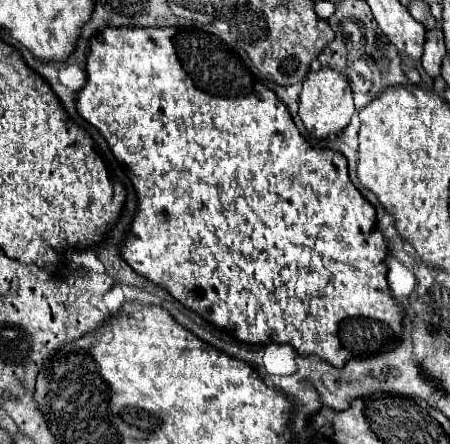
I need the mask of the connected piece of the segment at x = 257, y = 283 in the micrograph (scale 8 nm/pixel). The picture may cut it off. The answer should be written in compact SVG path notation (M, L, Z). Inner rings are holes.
M169 26L169 28L105 28L101 30L97 36L91 36L89 40L89 56L87 56L87 82L85 86L79 90L77 94L77 112L91 124L95 126L101 136L107 140L113 156L123 162L127 166L129 172L129 180L135 186L137 192L137 212L131 220L129 226L129 236L123 240L121 244L121 258L139 274L145 276L147 280L151 280L153 284L165 288L177 302L181 302L185 308L199 312L209 324L213 324L215 328L225 328L229 330L237 340L241 342L249 342L249 344L291 344L299 354L309 356L309 354L317 354L321 360L341 368L347 360L351 358L361 358L361 356L371 356L373 352L381 352L381 350L389 350L397 344L399 334L401 334L401 320L403 320L403 310L401 306L393 300L389 286L387 286L387 266L385 266L385 256L387 256L387 246L383 240L383 234L377 232L377 220L375 220L375 208L361 196L361 192L353 186L353 182L347 178L347 160L343 154L335 152L335 150L315 150L309 142L305 142L305 138L299 134L295 122L291 120L287 108L283 102L277 100L277 96L273 94L273 90L265 88L251 72L249 68L243 64L243 60L239 56L235 56L235 52L231 52L231 48L227 48L217 36L211 36L209 32L203 32L199 28L183 28L183 26Z

